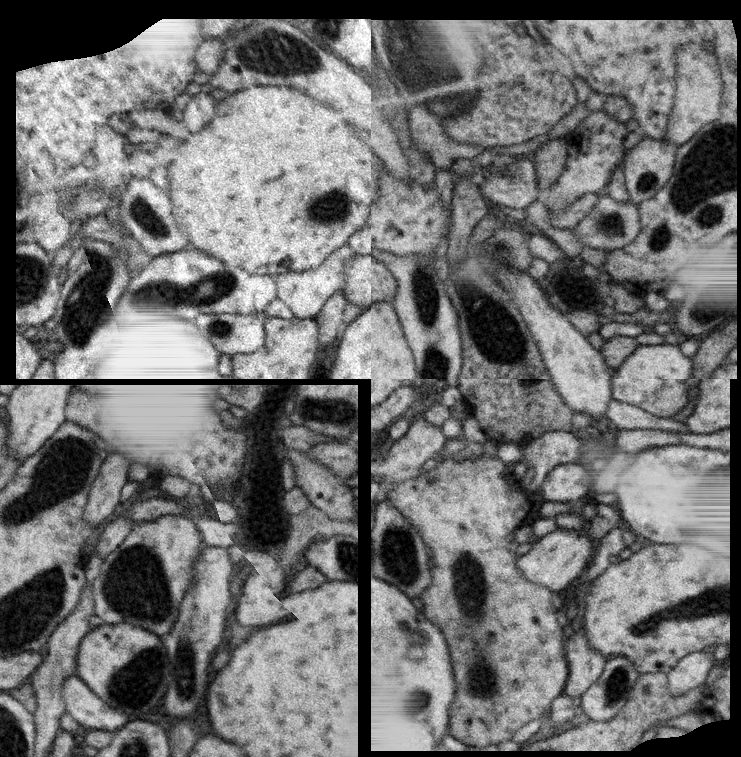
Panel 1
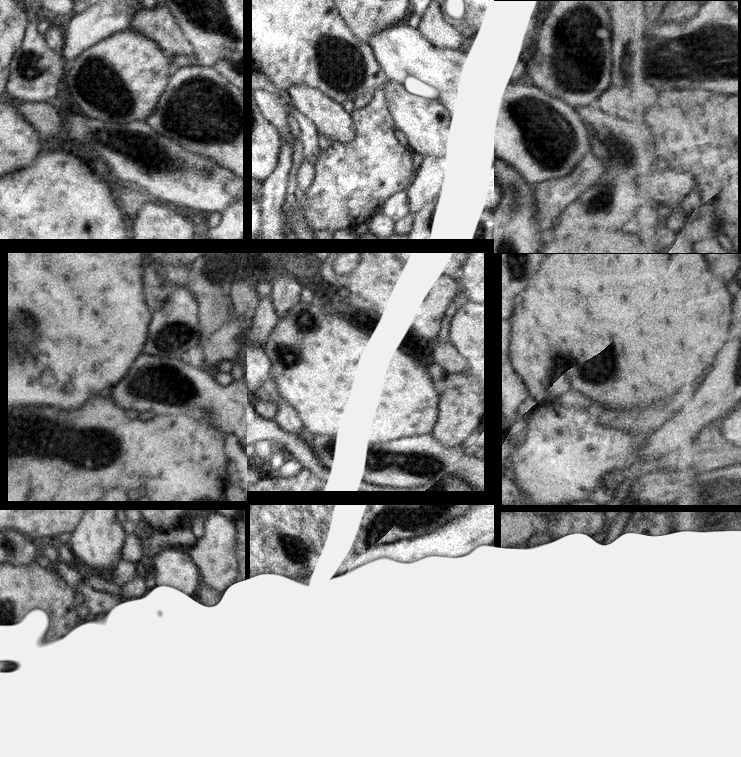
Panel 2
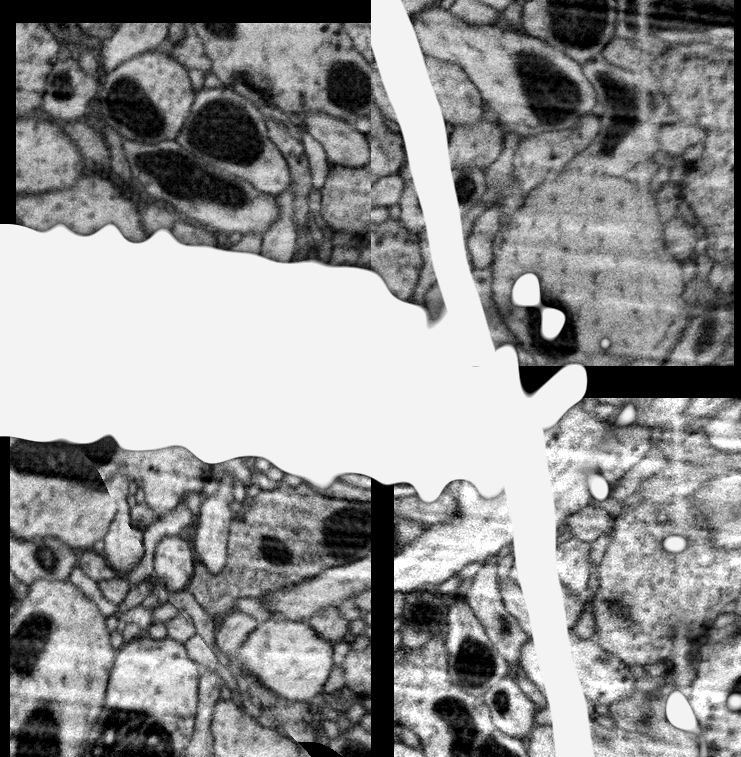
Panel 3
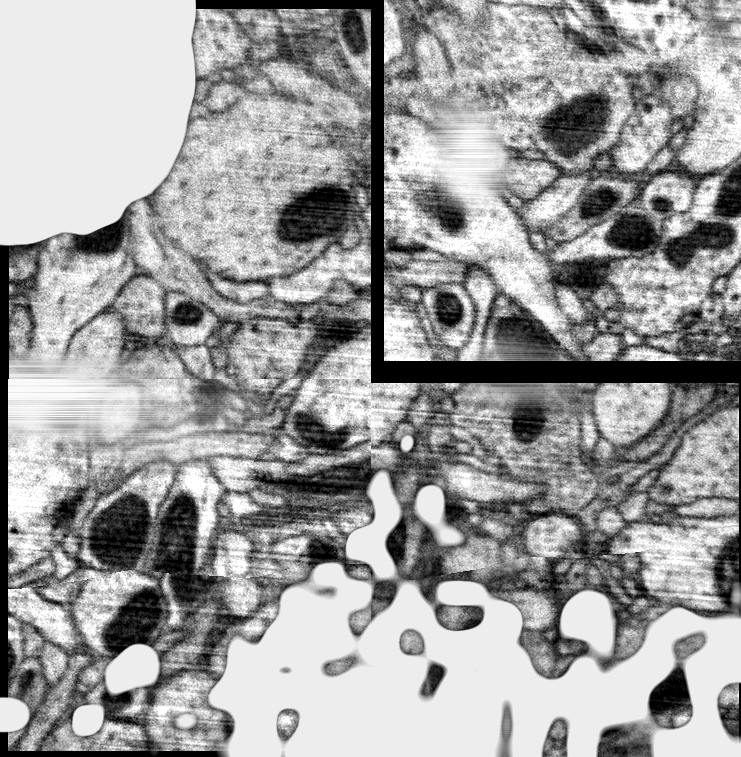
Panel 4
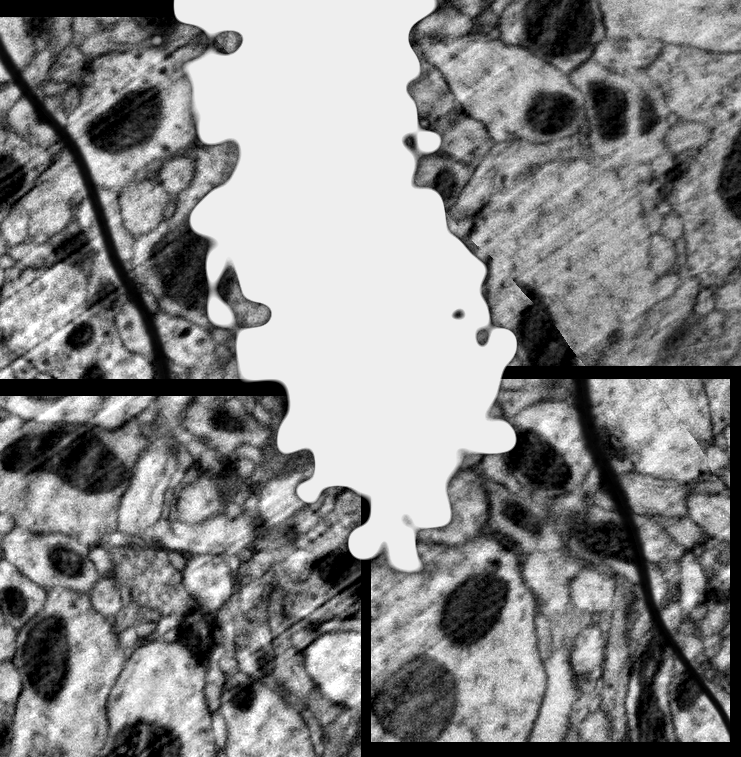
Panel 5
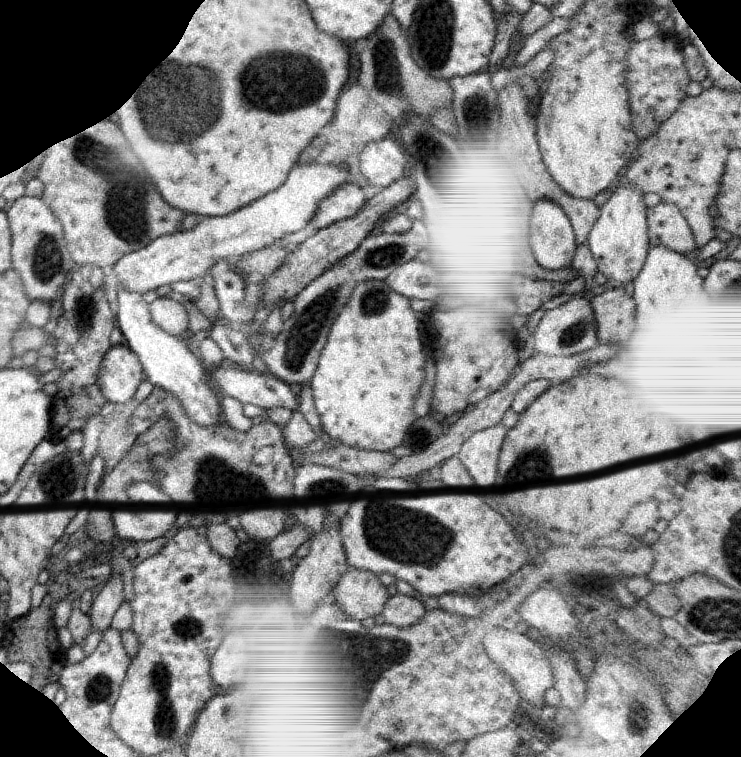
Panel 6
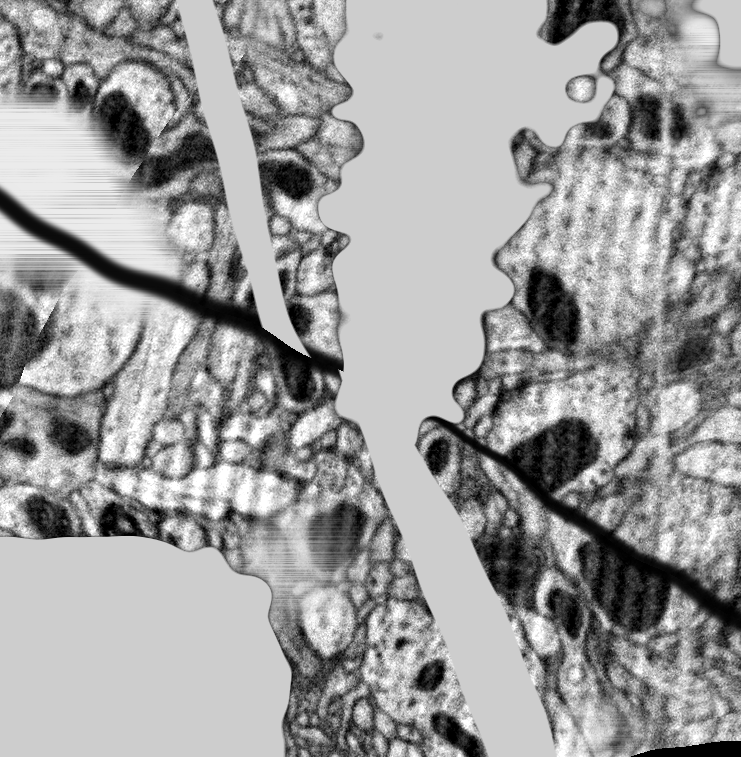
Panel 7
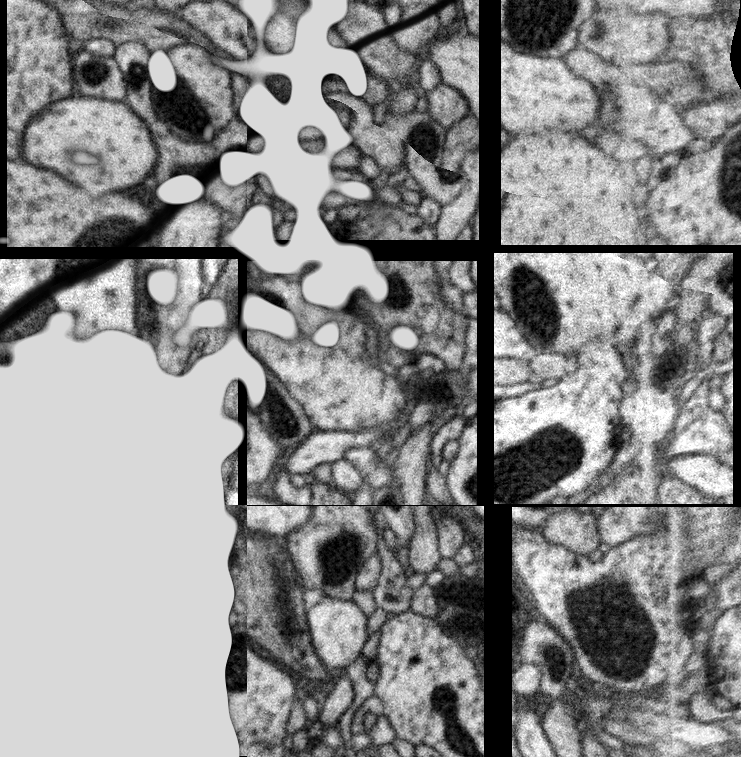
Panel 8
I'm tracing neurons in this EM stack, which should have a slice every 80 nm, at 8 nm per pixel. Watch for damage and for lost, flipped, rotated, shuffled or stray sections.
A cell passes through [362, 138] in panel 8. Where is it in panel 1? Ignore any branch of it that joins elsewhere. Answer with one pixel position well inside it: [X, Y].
[104, 496]

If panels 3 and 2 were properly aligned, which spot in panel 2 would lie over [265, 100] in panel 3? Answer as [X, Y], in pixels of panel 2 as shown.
[258, 80]

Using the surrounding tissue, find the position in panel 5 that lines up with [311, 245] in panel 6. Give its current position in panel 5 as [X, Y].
[602, 694]

